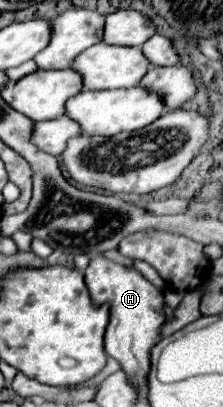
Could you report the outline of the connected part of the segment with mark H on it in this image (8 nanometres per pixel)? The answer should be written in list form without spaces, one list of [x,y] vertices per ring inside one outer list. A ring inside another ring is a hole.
[[[100,254],[92,256],[88,268],[84,270],[84,278],[90,290],[92,304],[110,306],[110,322],[104,334],[106,352],[122,364],[122,370],[134,384],[146,388],[146,376],[150,370],[150,348],[160,340],[160,328],[166,322],[162,312],[162,290],[154,288],[138,270],[128,270],[116,262],[102,258]]]

